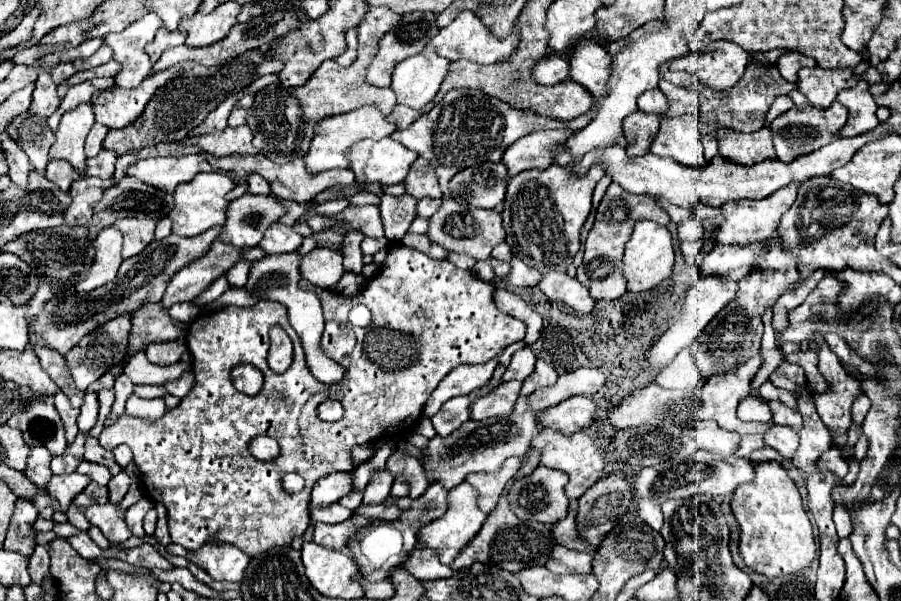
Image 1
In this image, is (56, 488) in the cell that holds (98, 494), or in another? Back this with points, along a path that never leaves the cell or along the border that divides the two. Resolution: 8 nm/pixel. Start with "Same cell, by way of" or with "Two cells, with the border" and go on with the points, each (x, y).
Two cells, with the border (73, 503), (74, 498), (78, 494), (80, 494), (80, 492), (82, 492), (82, 490), (86, 488), (86, 486), (88, 486), (88, 484), (91, 481)

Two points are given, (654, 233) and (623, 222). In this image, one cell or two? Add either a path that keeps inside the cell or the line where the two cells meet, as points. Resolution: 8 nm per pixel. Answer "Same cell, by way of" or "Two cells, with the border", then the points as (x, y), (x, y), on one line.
Two cells, with the border (627, 291), (626, 279), (622, 274), (623, 255), (626, 242), (630, 239), (634, 226), (640, 220), (653, 220), (662, 226), (668, 227)

